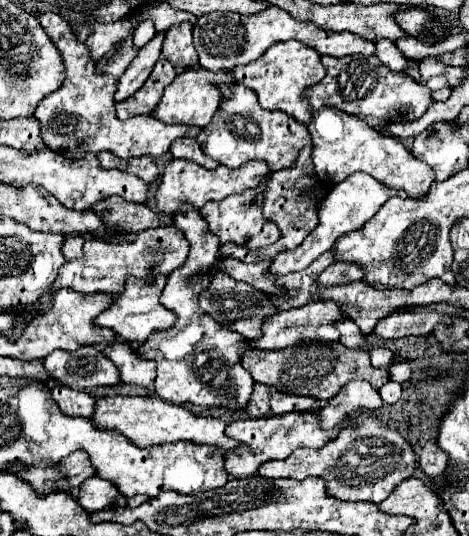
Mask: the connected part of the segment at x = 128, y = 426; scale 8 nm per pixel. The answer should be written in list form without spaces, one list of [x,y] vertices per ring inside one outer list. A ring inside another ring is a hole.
[[[113,396],[113,398],[97,398],[95,412],[91,414],[95,428],[113,430],[139,444],[141,448],[151,448],[155,444],[189,440],[195,444],[209,444],[219,450],[233,450],[237,446],[235,440],[225,436],[225,422],[219,418],[197,418],[181,406],[163,402],[151,396]]]

